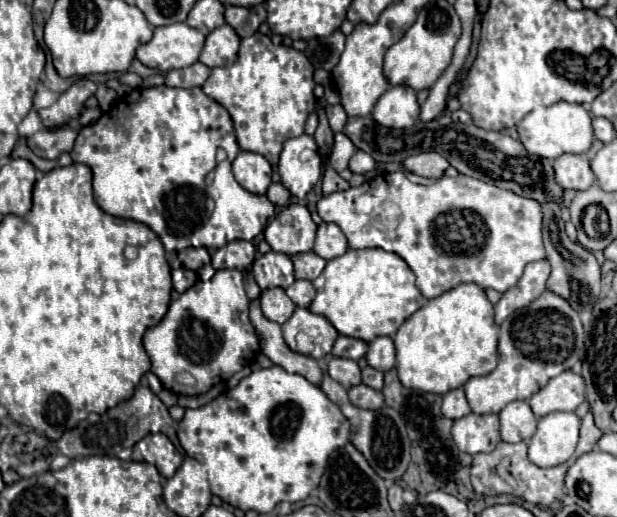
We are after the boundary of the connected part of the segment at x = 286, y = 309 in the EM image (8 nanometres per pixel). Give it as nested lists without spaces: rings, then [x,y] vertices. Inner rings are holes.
[[[270,288],[270,290],[262,292],[260,308],[268,320],[284,324],[292,316],[296,304],[286,296],[286,292],[282,288]]]

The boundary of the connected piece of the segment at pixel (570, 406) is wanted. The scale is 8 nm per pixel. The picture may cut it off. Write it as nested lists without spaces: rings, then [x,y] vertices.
[[[566,370],[552,378],[540,392],[536,392],[528,404],[536,418],[544,418],[552,412],[572,412],[584,402],[582,376]]]

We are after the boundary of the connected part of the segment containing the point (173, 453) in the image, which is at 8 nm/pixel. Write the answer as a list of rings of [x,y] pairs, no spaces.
[[[148,434],[134,446],[132,460],[150,462],[164,478],[172,478],[182,462],[182,454],[164,434]]]

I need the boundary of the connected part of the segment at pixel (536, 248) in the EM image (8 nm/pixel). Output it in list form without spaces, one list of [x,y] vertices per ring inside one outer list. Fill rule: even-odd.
[[[388,172],[384,178],[376,176],[366,180],[358,188],[348,188],[342,192],[334,192],[324,196],[318,202],[318,214],[324,222],[334,222],[348,238],[350,248],[382,248],[386,252],[394,252],[406,260],[416,276],[416,286],[426,298],[436,298],[442,292],[454,288],[456,282],[474,282],[480,288],[494,288],[498,292],[510,290],[524,272],[524,266],[536,260],[546,258],[542,244],[542,210],[540,204],[532,198],[524,198],[512,194],[512,190],[500,190],[492,184],[480,182],[476,178],[468,178],[458,174],[456,178],[440,178],[430,186],[414,184],[406,178],[404,172]],[[446,214],[446,224],[434,224],[440,216]]]

